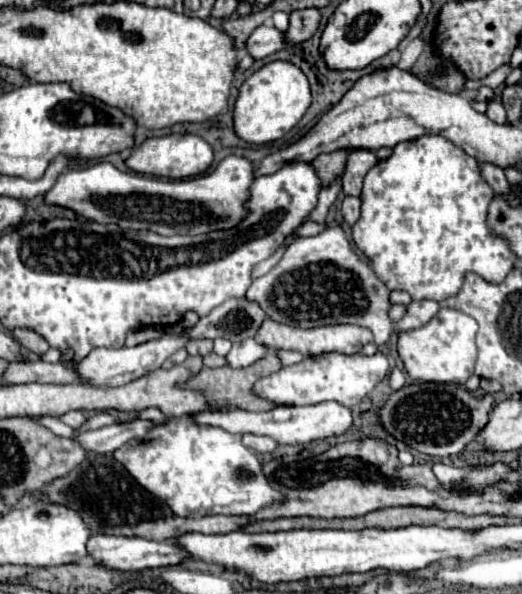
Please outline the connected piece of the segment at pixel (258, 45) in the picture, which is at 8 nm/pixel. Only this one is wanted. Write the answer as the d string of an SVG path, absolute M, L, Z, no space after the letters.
M259 26L247 40L247 50L253 58L265 58L277 50L287 48L289 42L285 38L283 30L277 30L275 26Z

